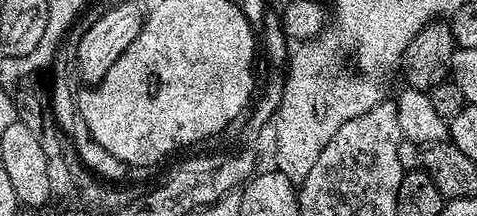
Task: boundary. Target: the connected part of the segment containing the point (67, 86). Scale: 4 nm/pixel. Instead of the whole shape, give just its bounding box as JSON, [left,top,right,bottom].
[50,22,130,185]

